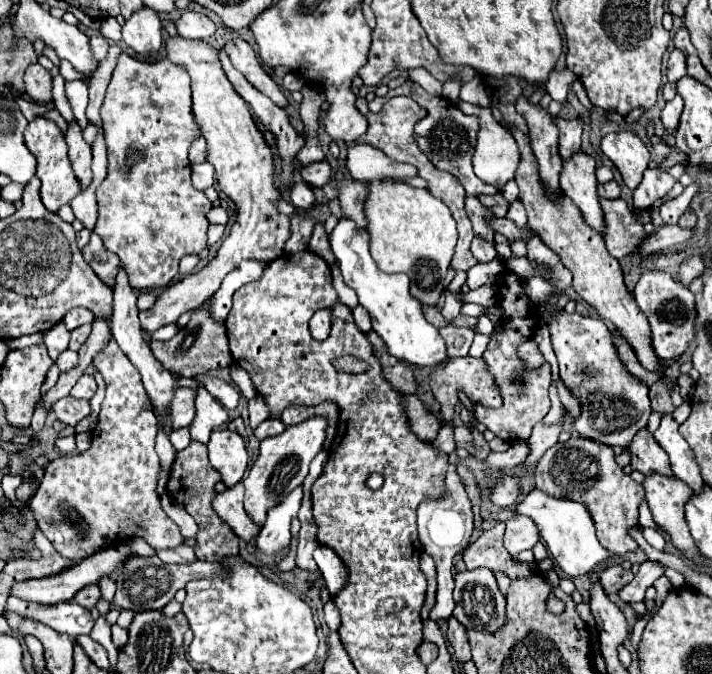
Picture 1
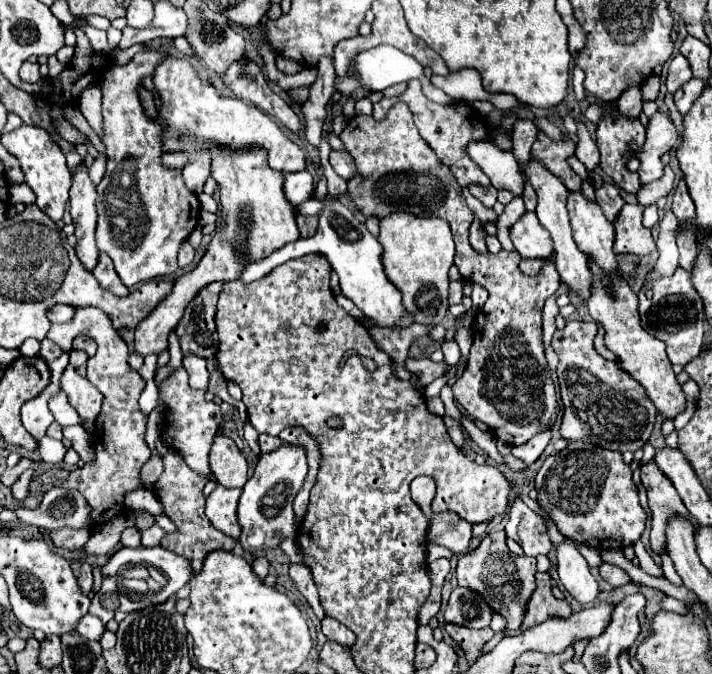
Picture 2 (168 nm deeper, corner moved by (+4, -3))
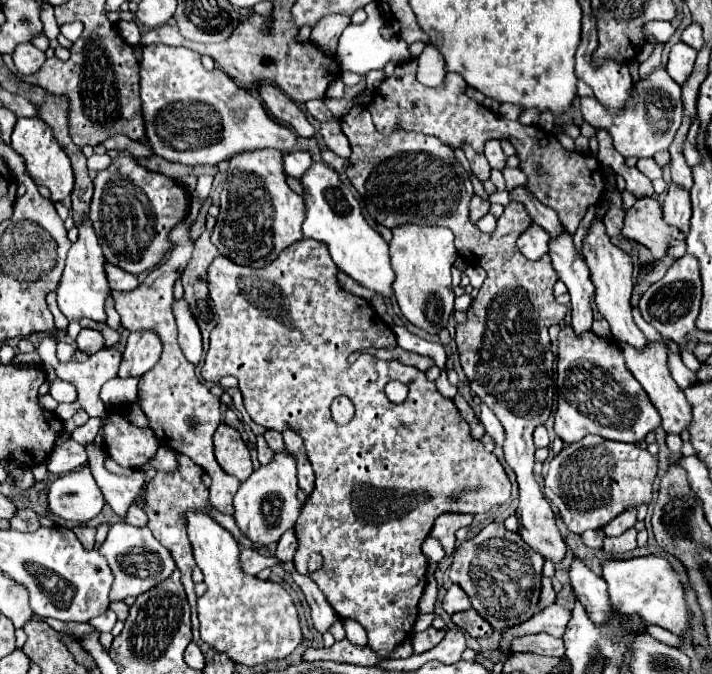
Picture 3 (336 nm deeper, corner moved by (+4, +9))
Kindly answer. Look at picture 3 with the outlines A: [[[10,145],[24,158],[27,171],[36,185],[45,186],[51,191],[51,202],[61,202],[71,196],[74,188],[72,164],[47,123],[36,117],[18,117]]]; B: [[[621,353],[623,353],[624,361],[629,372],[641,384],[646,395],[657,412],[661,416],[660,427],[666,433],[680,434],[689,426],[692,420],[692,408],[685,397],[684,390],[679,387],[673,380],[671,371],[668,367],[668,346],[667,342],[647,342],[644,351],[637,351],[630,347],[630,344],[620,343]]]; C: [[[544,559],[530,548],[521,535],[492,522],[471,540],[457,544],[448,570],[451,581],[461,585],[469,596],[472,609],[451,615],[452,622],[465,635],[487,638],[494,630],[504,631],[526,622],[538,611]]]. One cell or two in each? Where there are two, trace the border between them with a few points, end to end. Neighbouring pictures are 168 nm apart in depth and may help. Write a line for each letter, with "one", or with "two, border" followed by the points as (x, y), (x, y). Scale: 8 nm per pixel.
A: one
B: one
C: two, border (472, 609), (483, 618), (494, 629)

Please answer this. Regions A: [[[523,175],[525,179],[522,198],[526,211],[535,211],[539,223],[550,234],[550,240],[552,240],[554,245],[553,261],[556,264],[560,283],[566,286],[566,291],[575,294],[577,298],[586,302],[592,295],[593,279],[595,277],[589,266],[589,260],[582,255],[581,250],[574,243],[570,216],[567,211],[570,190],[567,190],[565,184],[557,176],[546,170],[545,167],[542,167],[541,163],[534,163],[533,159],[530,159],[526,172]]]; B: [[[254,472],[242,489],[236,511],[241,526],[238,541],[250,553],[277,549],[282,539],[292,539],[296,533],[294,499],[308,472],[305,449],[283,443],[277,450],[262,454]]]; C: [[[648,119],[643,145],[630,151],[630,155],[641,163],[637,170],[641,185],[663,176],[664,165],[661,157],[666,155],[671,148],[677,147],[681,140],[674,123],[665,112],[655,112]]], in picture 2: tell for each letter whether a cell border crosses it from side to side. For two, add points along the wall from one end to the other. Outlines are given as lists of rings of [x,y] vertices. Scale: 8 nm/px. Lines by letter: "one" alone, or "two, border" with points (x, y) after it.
A: two, border (525, 178), (536, 194), (537, 203), (535, 210)
B: one
C: one

